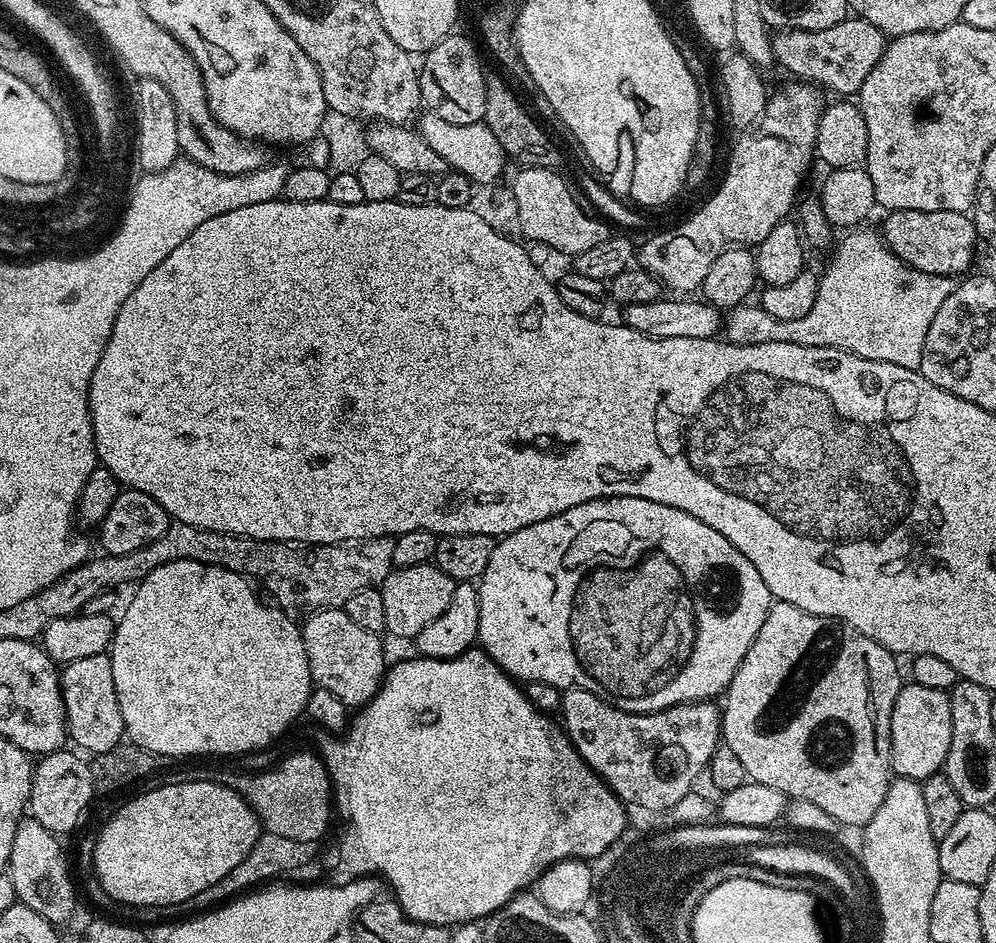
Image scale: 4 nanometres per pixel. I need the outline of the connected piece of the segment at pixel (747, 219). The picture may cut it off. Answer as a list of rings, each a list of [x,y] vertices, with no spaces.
[[[788,83],[792,84],[784,84],[777,92],[775,89],[769,95],[764,115],[758,121],[759,127],[764,127],[768,132],[748,130],[737,135],[740,137],[737,138],[736,145],[728,156],[728,169],[724,172],[724,181],[721,182],[720,189],[685,224],[650,237],[641,248],[639,245],[639,267],[660,281],[661,285],[668,287],[669,284],[670,287],[677,288],[680,291],[677,293],[680,294],[695,293],[706,278],[714,258],[718,258],[718,254],[722,254],[725,248],[760,244],[766,238],[766,234],[774,230],[774,226],[778,226],[793,215],[798,197],[801,195],[800,183],[803,182],[808,167],[814,164],[818,122],[824,113],[826,99],[824,100],[825,93],[814,84]]]

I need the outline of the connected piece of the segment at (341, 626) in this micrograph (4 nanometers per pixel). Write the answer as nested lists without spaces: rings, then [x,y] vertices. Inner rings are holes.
[[[343,608],[313,612],[303,621],[302,631],[306,662],[315,687],[330,690],[350,710],[359,710],[374,699],[386,675],[384,644],[377,633],[356,625]]]

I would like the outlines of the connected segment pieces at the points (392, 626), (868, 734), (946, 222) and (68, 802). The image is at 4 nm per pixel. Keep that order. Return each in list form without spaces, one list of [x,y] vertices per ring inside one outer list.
[[[435,563],[422,566],[406,566],[393,568],[379,585],[386,614],[386,632],[392,636],[408,636],[414,638],[434,622],[450,606],[450,598],[454,598],[457,581],[451,580]]]
[[[776,600],[766,614],[766,622],[762,622],[762,630],[758,630],[750,650],[746,650],[746,658],[742,658],[734,678],[723,693],[722,744],[723,747],[734,750],[736,757],[742,761],[742,766],[746,766],[746,774],[751,783],[774,786],[774,790],[778,790],[785,798],[814,802],[814,806],[826,810],[826,814],[830,814],[837,825],[863,826],[870,822],[870,818],[874,818],[878,806],[882,806],[882,798],[886,798],[892,766],[890,718],[901,687],[902,679],[898,676],[893,653],[874,642],[874,638],[866,638],[866,634],[841,624],[831,616],[810,614],[806,610],[798,610],[798,606],[790,606],[790,602]]]
[[[898,210],[889,211],[885,216],[888,217],[882,227],[884,247],[911,268],[953,278],[969,271],[967,268],[976,256],[978,245],[976,225],[971,215],[954,210]]]
[[[68,751],[50,752],[35,761],[32,789],[28,799],[31,819],[37,820],[42,826],[46,826],[46,830],[57,834],[74,831],[79,826],[92,796],[94,797],[89,761],[75,751]]]

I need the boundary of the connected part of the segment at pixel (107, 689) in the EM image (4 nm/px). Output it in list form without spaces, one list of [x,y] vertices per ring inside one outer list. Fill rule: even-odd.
[[[107,651],[63,665],[60,689],[64,699],[64,717],[68,723],[68,740],[88,754],[113,750],[125,739],[118,690],[114,690],[114,666]]]

